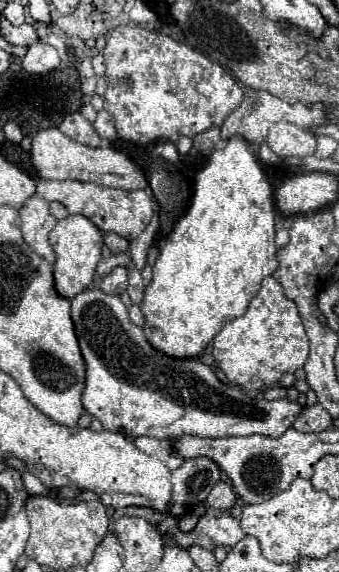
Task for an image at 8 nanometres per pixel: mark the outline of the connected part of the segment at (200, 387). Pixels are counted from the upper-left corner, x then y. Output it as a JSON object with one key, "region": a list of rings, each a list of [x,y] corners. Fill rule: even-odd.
{"region":[[[86,289],[72,301],[72,321],[86,363],[82,391],[84,409],[102,421],[106,431],[122,431],[130,437],[150,435],[158,439],[198,435],[266,435],[280,437],[302,411],[287,398],[266,401],[220,381],[214,371],[198,359],[172,359],[158,353],[136,327],[118,295]],[[232,389],[232,393],[230,393]]]}

